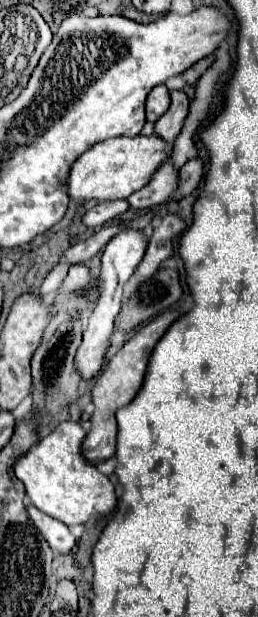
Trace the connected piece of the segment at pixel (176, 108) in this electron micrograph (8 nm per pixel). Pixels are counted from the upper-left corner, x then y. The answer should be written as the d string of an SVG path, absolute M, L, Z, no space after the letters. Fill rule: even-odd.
M171 91L171 107L169 111L155 123L155 133L167 143L173 143L183 129L183 123L189 115L189 97L183 91Z

